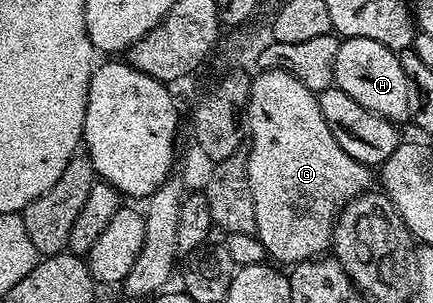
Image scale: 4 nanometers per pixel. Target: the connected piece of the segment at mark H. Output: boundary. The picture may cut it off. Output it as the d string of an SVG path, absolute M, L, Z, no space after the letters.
M366 37L344 39L334 61L335 86L341 87L358 105L378 113L396 125L404 125L416 114L416 90L402 69L400 56L378 41Z

